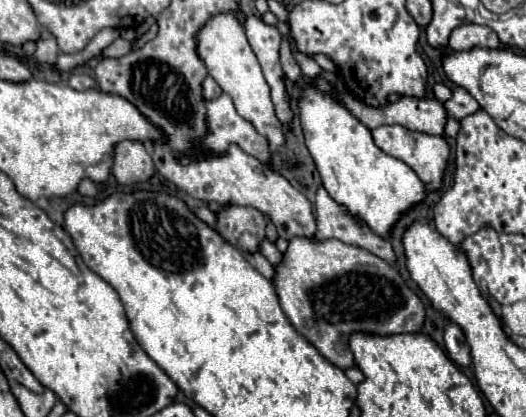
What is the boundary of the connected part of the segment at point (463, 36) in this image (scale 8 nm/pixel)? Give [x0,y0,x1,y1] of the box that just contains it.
[449,23,501,51]

